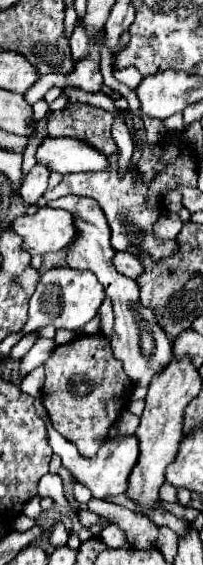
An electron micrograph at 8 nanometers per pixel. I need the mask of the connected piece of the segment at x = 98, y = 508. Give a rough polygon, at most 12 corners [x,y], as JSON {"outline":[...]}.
{"outline":[[91,499],[93,513],[125,533],[133,549],[157,547],[157,525],[117,503]]}

